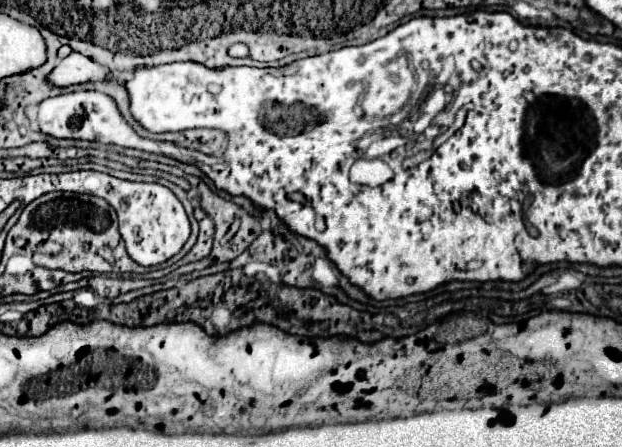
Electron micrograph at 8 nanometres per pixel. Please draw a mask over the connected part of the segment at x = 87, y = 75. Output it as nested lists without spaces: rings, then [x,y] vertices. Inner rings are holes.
[[[71,53],[69,57],[61,59],[61,63],[53,69],[49,75],[49,83],[55,87],[67,87],[75,83],[87,83],[87,81],[101,81],[105,79],[107,69],[95,63],[93,59],[81,55],[81,53]]]

